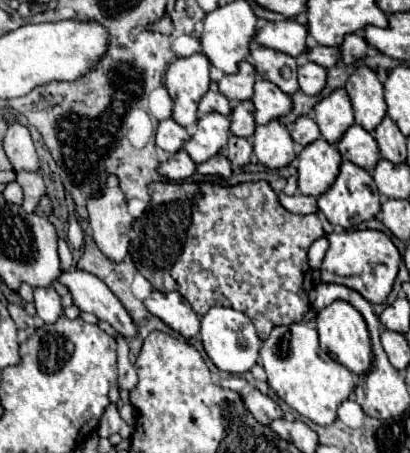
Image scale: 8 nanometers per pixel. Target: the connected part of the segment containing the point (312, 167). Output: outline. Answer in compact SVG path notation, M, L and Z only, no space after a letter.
M323 138L311 142L297 154L299 190L307 196L323 194L335 180L341 164L339 150Z

